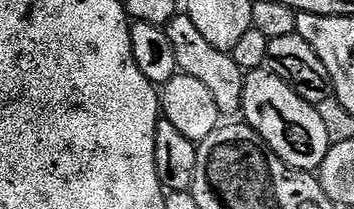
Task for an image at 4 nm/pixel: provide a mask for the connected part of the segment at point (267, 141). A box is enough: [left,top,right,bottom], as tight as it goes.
[241,34,331,172]

